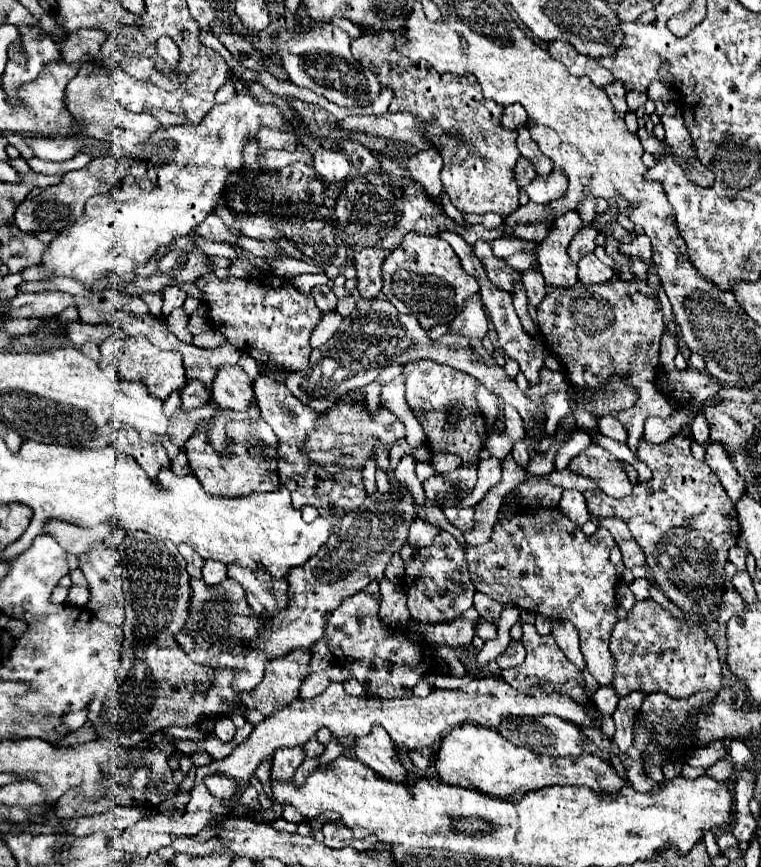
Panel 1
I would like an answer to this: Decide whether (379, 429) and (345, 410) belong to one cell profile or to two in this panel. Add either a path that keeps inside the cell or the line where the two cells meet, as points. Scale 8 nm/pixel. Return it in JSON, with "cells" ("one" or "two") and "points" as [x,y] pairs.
{"cells":"one","points":[[359,424]]}

